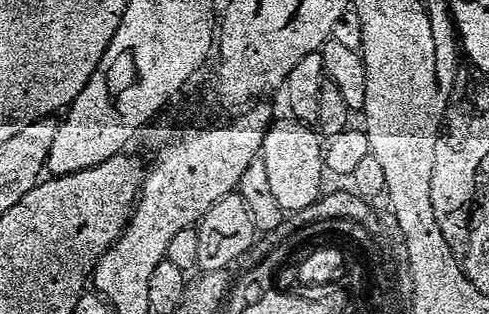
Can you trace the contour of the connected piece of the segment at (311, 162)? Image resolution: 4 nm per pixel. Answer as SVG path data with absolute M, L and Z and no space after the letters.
M295 118L275 119L264 134L260 158L268 169L268 183L271 184L272 194L275 195L283 213L304 210L304 206L312 206L312 202L316 202L322 195L323 143L323 137L307 121Z

